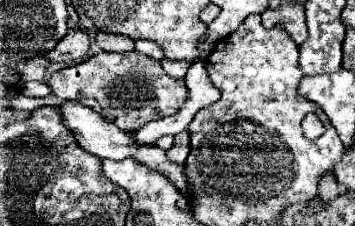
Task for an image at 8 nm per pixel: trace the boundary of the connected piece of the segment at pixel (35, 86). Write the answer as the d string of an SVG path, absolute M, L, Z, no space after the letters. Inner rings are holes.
M29 81L29 83L23 85L21 93L27 95L27 97L49 97L51 87L47 83L41 83L41 81Z

